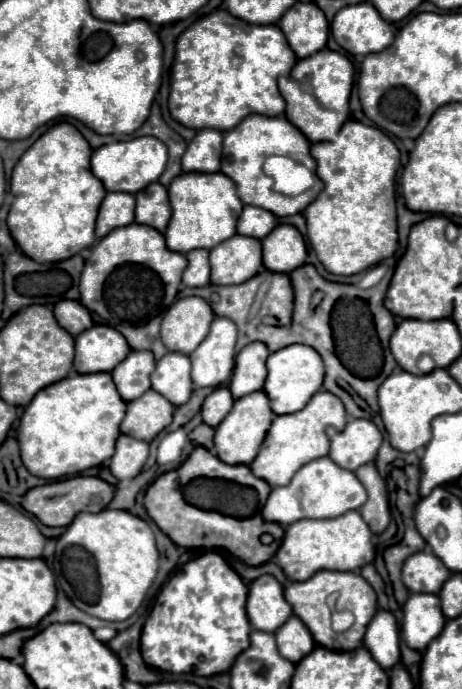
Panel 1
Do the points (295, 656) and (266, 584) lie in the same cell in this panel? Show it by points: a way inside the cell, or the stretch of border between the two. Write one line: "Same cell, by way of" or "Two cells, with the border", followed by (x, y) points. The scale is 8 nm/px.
Two cells, with the border (274, 633), (282, 625), (284, 625), (284, 623), (286, 623), (286, 621), (288, 621), (288, 619), (293, 614)

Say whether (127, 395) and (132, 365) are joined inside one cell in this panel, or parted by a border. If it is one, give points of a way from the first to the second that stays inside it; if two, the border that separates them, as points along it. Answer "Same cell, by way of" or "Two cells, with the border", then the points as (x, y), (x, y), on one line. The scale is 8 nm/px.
Same cell, by way of (123, 387)

